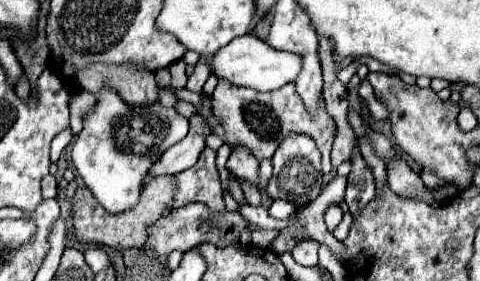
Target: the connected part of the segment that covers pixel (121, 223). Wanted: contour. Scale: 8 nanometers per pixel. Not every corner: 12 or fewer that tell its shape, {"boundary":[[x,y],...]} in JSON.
{"boundary":[[174,176],[144,182],[140,202],[104,210],[92,192],[72,198],[74,238],[142,248],[174,198]]}

